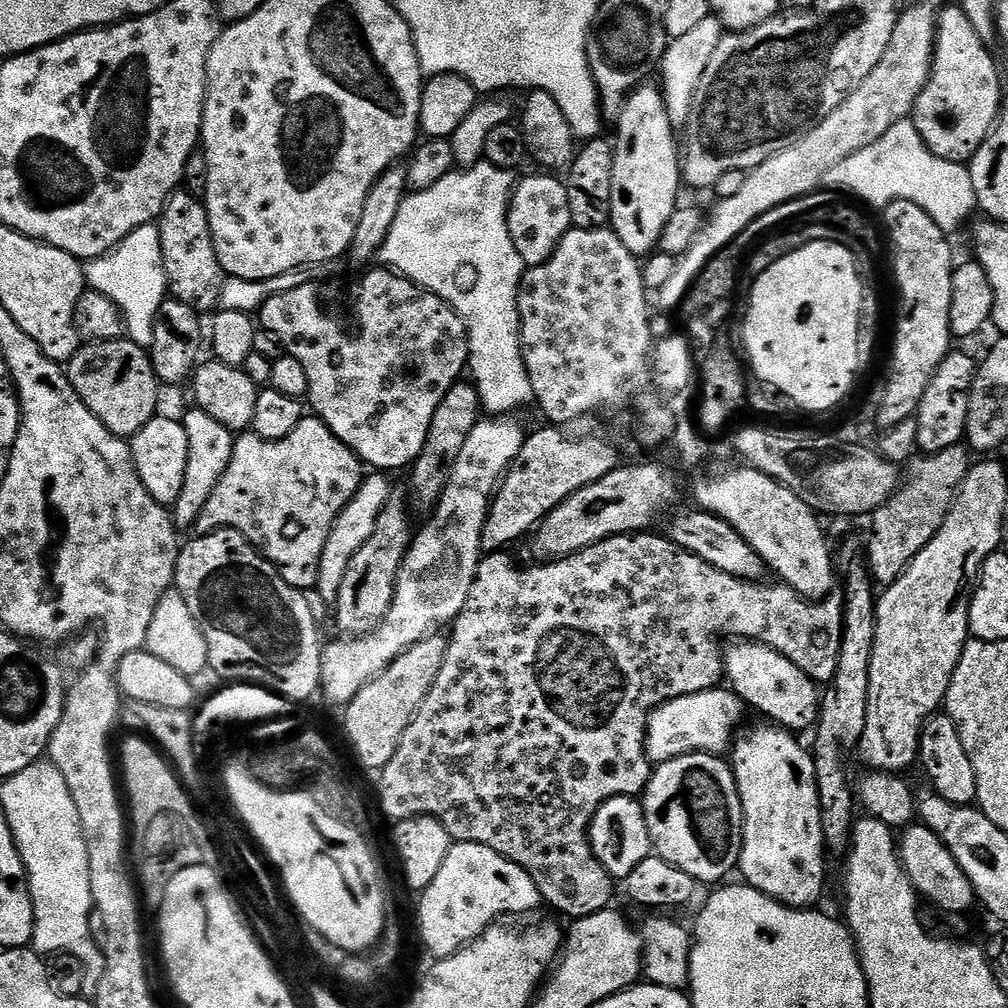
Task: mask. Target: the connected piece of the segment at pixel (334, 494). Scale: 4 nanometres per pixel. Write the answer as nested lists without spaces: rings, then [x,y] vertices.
[[[308,414],[294,430],[281,440],[263,440],[255,434],[236,436],[234,454],[222,482],[214,486],[210,502],[198,514],[194,528],[197,533],[215,532],[217,528],[233,528],[240,532],[253,548],[259,550],[280,570],[280,577],[290,586],[301,590],[315,589],[322,550],[338,514],[358,494],[366,475],[365,465],[315,415]]]

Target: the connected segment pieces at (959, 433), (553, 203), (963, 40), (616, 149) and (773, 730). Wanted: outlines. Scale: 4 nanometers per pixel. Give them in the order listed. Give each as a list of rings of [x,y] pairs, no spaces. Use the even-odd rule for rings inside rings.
[[[949,351],[948,357],[936,367],[934,378],[930,378],[930,386],[926,386],[926,391],[918,402],[918,410],[914,417],[918,422],[916,446],[924,454],[950,450],[950,446],[964,440],[968,391],[972,388],[978,364],[966,353],[956,351]]]
[[[555,175],[528,176],[521,179],[512,190],[512,200],[508,203],[508,229],[514,242],[514,250],[522,254],[522,262],[528,268],[545,264],[554,254],[558,242],[572,227],[570,218],[570,198],[568,186],[563,179],[555,180]]]
[[[941,7],[932,73],[918,94],[910,117],[922,142],[938,158],[967,165],[1000,117],[1000,72],[988,48],[961,8]]]
[[[645,82],[634,89],[614,121],[616,140],[614,139],[612,149],[614,186],[610,190],[612,211],[610,227],[618,234],[618,238],[622,238],[622,246],[626,246],[626,250],[630,250],[630,254],[634,254],[637,258],[647,258],[659,249],[662,230],[666,230],[666,222],[670,222],[670,218],[681,203],[682,152],[678,147],[678,132],[672,127],[670,118],[666,114],[663,91],[655,83],[653,84]]]
[[[779,726],[752,728],[745,736],[737,735],[730,748],[730,767],[742,802],[744,826],[740,838],[738,872],[743,883],[757,888],[779,904],[807,909],[824,892],[824,835],[818,806],[818,786],[811,751],[799,744],[793,733]]]

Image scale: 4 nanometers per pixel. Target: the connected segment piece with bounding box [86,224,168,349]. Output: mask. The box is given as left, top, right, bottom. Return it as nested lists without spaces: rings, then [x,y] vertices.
[[[156,224],[135,228],[112,252],[87,261],[86,284],[91,291],[106,294],[120,307],[124,316],[127,339],[151,349],[154,342],[154,322],[158,310],[168,296],[168,279],[162,262],[162,238]]]

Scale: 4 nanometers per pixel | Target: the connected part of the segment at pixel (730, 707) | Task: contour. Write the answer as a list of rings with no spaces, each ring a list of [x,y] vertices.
[[[724,686],[667,700],[664,704],[659,704],[648,717],[644,753],[653,765],[664,764],[687,752],[708,752],[711,756],[720,756],[729,751],[737,731],[735,728],[739,726],[744,712],[746,713],[744,701]]]

